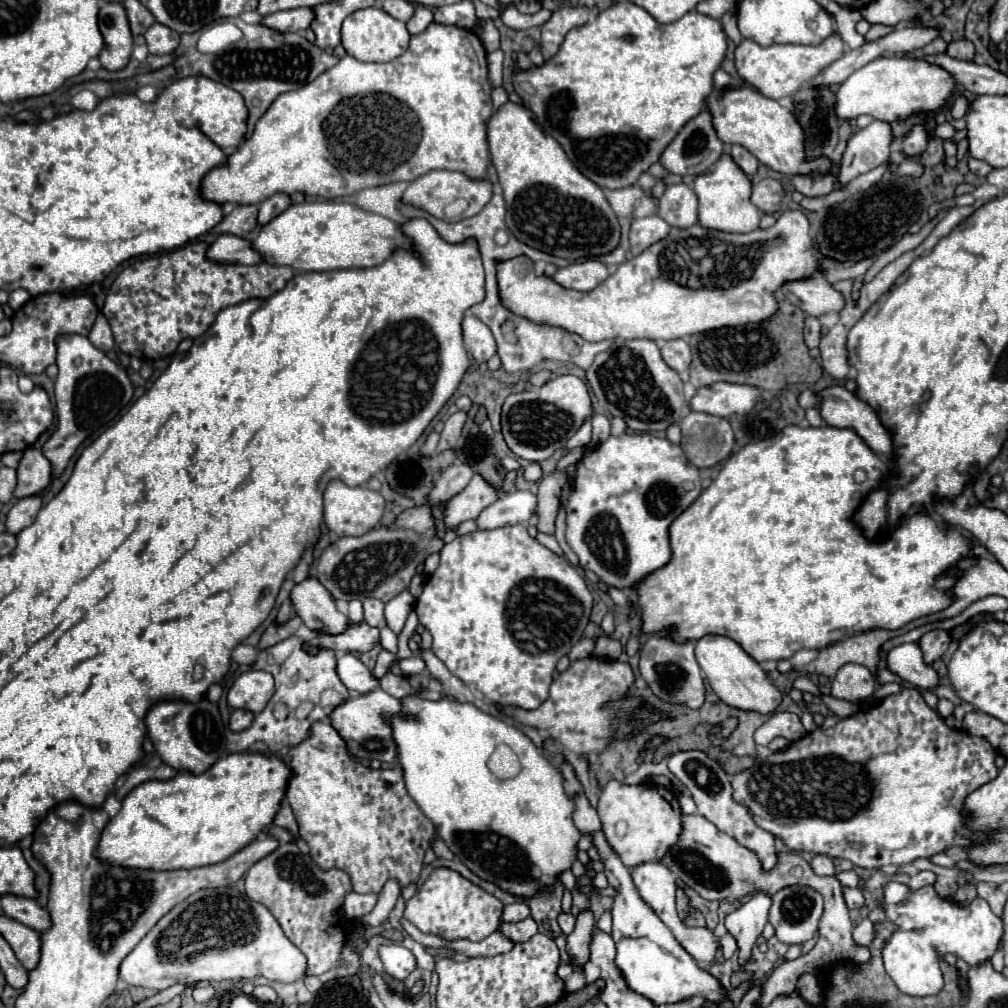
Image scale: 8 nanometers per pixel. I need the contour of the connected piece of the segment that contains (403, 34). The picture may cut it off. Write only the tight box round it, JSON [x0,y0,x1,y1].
[341,7,411,63]

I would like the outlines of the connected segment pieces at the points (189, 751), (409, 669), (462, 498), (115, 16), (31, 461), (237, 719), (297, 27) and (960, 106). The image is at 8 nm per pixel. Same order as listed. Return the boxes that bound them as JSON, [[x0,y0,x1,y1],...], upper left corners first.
[[145,699,225,773],[399,657,425,677],[441,475,499,529],[99,3,133,71],[15,447,51,497],[229,709,253,731],[259,9,313,33],[951,95,969,119]]

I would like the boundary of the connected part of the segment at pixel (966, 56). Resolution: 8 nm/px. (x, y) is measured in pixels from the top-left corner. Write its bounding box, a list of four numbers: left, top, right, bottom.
[947,39,975,61]

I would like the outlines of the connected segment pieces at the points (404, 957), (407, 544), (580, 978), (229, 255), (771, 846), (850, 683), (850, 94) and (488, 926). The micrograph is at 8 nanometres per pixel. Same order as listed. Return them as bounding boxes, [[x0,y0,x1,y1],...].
[[379,943,415,981],[317,505,443,603],[559,961,587,991],[209,235,261,265],[669,751,777,871],[831,663,877,701],[835,57,955,121],[405,867,503,941]]

